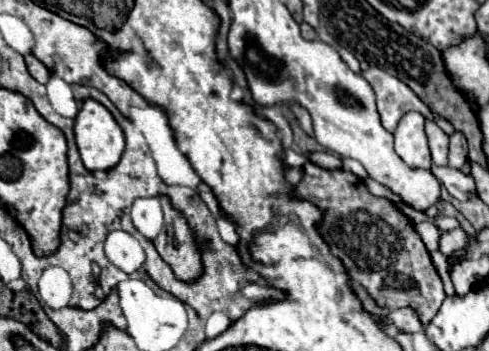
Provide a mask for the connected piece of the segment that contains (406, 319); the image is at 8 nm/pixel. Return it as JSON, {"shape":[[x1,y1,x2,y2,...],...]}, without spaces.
{"shape":[[411,307,391,311,389,317,387,317,387,321,393,323,395,327,399,327,405,333,415,333,415,331,423,331,425,329,423,323,421,323,421,319,419,319,419,315,417,315,417,311,411,309]]}

